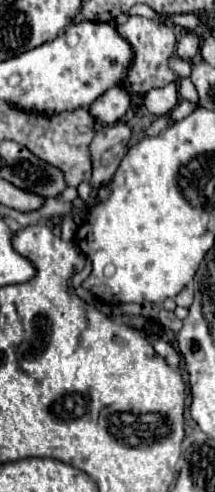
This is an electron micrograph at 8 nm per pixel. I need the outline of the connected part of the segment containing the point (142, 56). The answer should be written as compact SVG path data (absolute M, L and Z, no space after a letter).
M129 17L127 23L117 25L117 31L131 43L133 53L135 53L129 75L123 81L123 87L129 93L143 95L153 87L165 87L179 79L177 73L169 67L169 59L175 55L175 49L177 49L177 39L175 39L175 33L165 23L145 19L145 17Z

